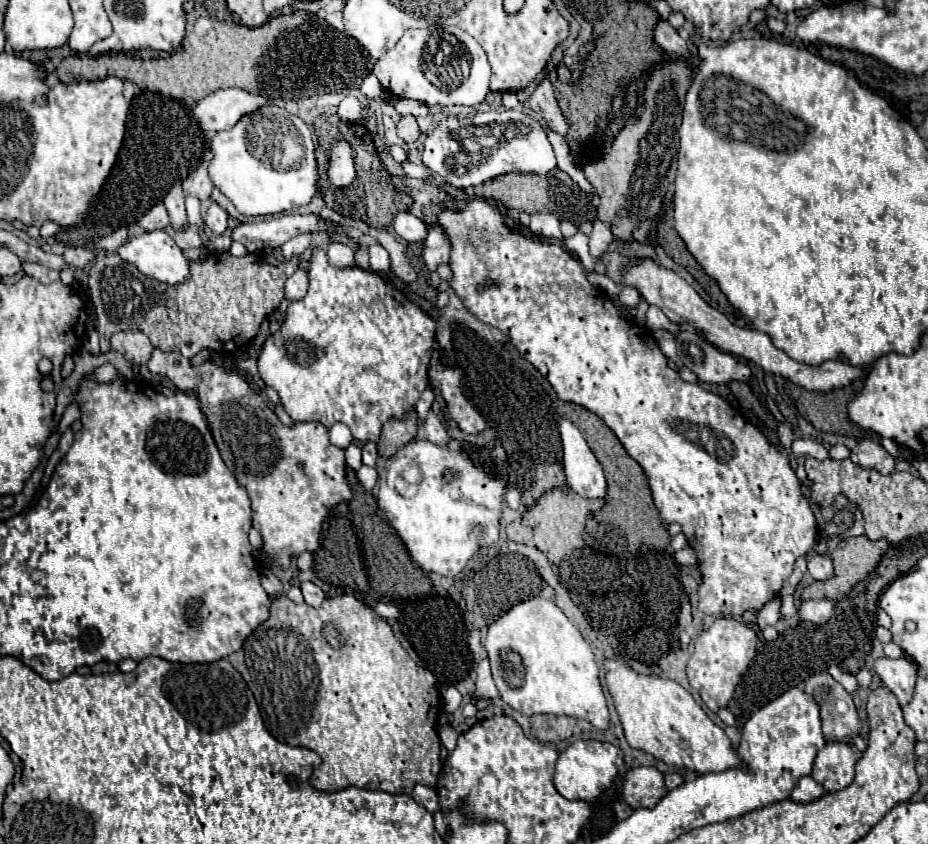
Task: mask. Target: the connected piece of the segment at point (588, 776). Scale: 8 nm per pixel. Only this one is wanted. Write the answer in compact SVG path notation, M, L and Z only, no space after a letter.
M577 740L559 754L553 784L557 792L567 800L593 802L613 784L621 768L623 768L623 752L617 746L597 740Z

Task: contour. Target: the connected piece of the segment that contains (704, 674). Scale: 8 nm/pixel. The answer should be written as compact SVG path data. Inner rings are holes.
M717 618L709 630L699 634L693 646L691 662L687 664L687 676L689 684L695 690L699 690L709 710L717 712L719 708L727 706L727 702L735 692L735 686L747 672L749 662L755 658L755 646L757 646L757 634L735 618Z

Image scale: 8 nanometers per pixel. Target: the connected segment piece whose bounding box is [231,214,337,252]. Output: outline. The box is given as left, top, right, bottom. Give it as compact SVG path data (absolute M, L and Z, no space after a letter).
M285 214L263 222L239 224L231 232L231 238L239 240L249 252L259 252L263 248L279 248L297 234L313 232L337 232L337 226L319 218L317 214Z

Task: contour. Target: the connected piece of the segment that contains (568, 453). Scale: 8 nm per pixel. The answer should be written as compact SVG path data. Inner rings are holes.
M557 418L561 442L563 442L563 466L567 484L583 498L603 498L607 492L607 482L603 468L591 448L587 446L581 432L567 418Z

